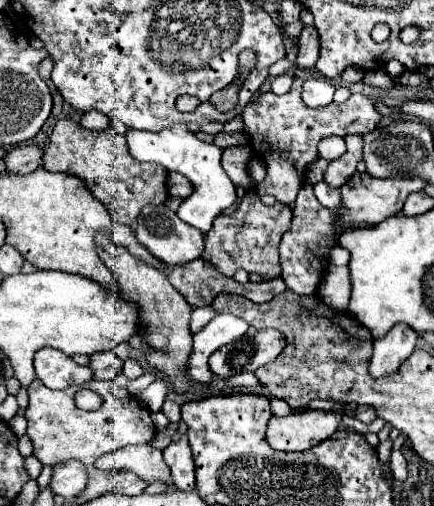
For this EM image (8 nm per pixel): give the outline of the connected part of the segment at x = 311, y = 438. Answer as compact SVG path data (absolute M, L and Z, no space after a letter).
M305 410L285 418L273 416L267 430L267 442L275 450L303 452L329 438L343 420L339 410Z

